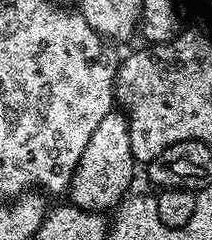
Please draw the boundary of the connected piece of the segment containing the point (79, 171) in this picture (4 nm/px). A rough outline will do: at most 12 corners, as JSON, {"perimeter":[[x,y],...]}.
{"perimeter":[[125,114],[97,125],[66,193],[107,212],[136,170]]}

